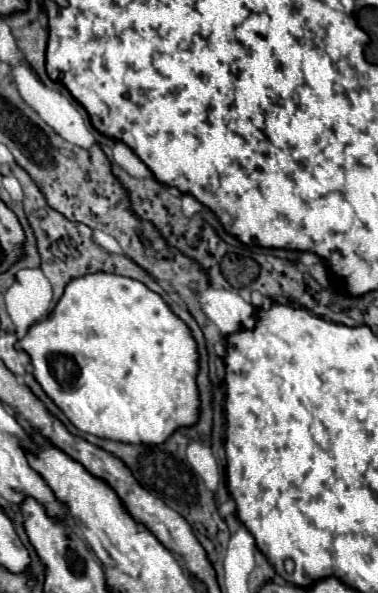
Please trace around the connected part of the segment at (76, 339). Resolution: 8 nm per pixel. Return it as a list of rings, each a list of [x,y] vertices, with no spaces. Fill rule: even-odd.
[[[92,273],[88,277],[76,277],[76,281],[70,281],[66,285],[66,291],[64,291],[62,299],[58,301],[58,305],[54,307],[54,311],[50,313],[50,317],[46,321],[32,325],[30,331],[26,333],[26,337],[22,337],[16,343],[16,349],[22,349],[30,355],[32,367],[34,367],[32,373],[34,373],[36,381],[42,385],[46,395],[64,411],[64,415],[72,421],[72,425],[84,433],[92,433],[92,435],[102,437],[102,439],[134,443],[134,445],[136,443],[160,445],[176,429],[192,427],[200,419],[200,393],[198,393],[198,385],[196,385],[196,377],[200,371],[200,365],[198,365],[200,355],[198,355],[198,347],[196,347],[196,341],[192,337],[192,331],[188,329],[188,325],[178,315],[172,313],[172,309],[164,303],[164,299],[158,293],[154,293],[152,289],[148,289],[144,283],[140,283],[136,279],[122,277],[116,273]]]

